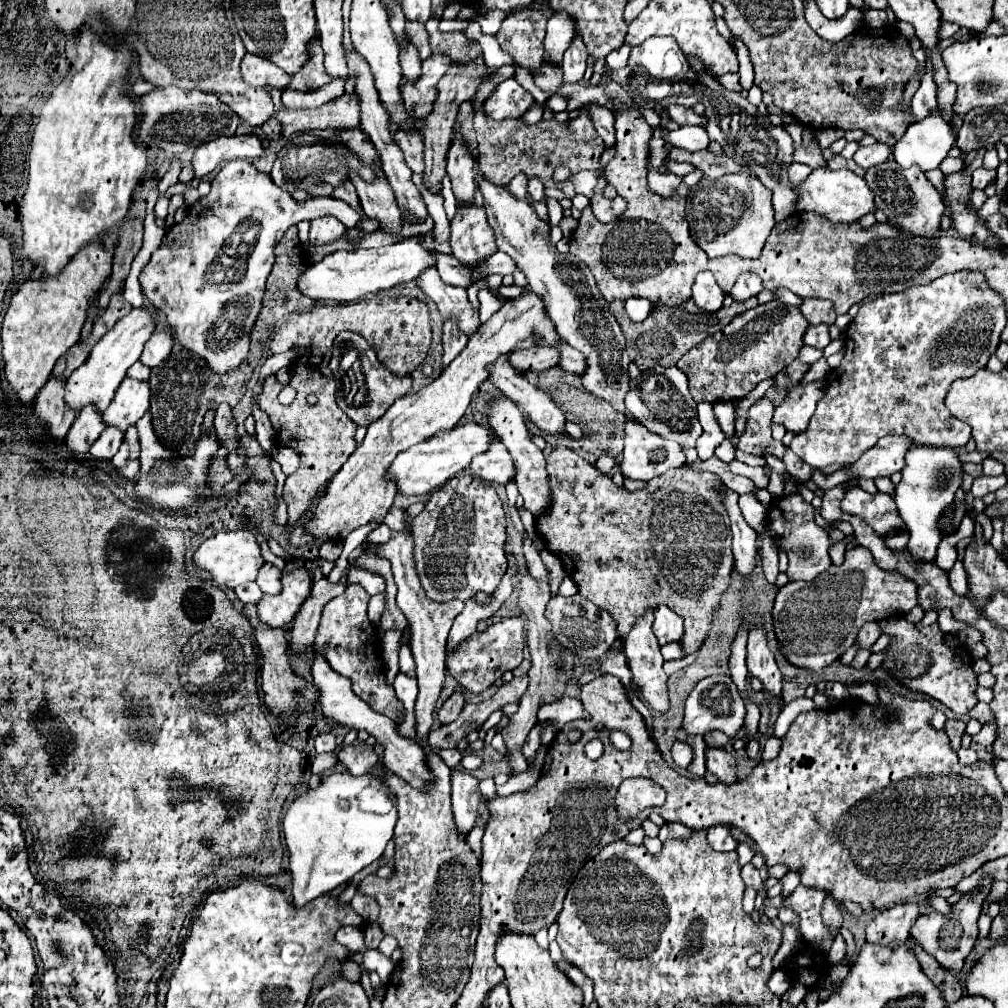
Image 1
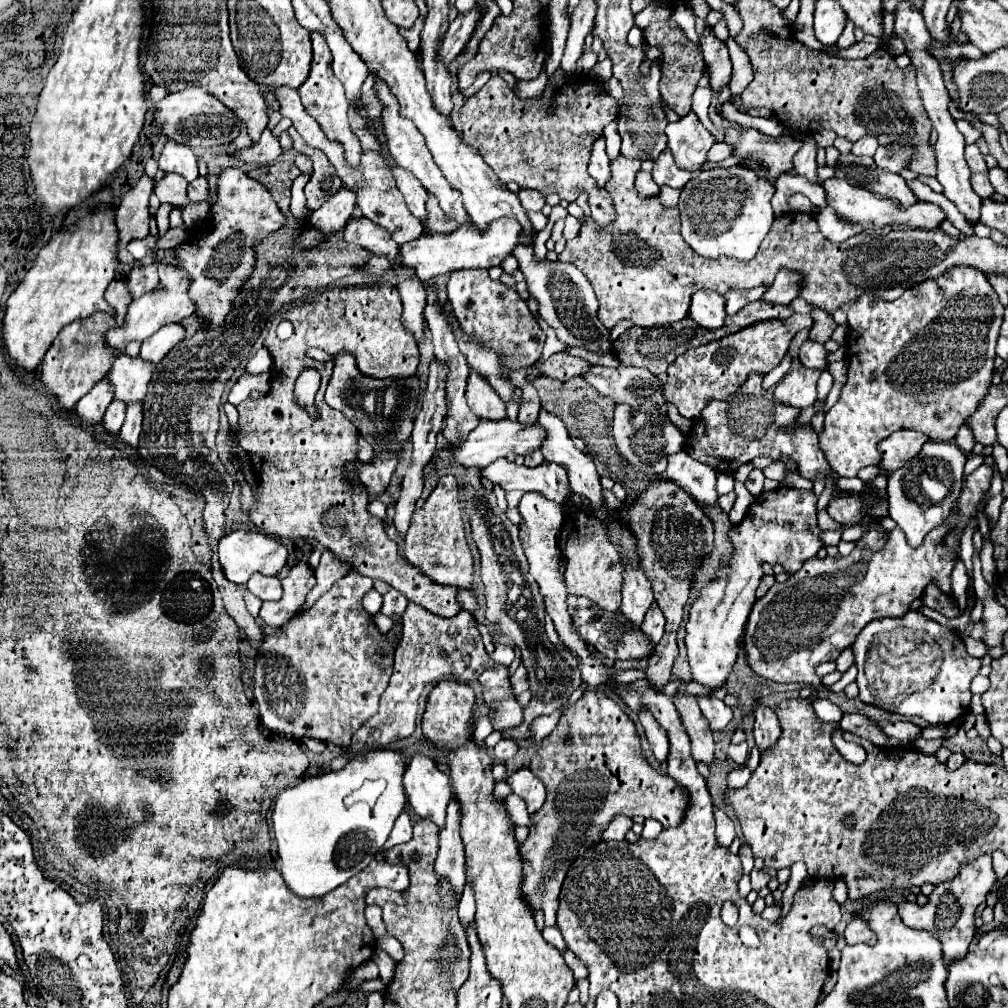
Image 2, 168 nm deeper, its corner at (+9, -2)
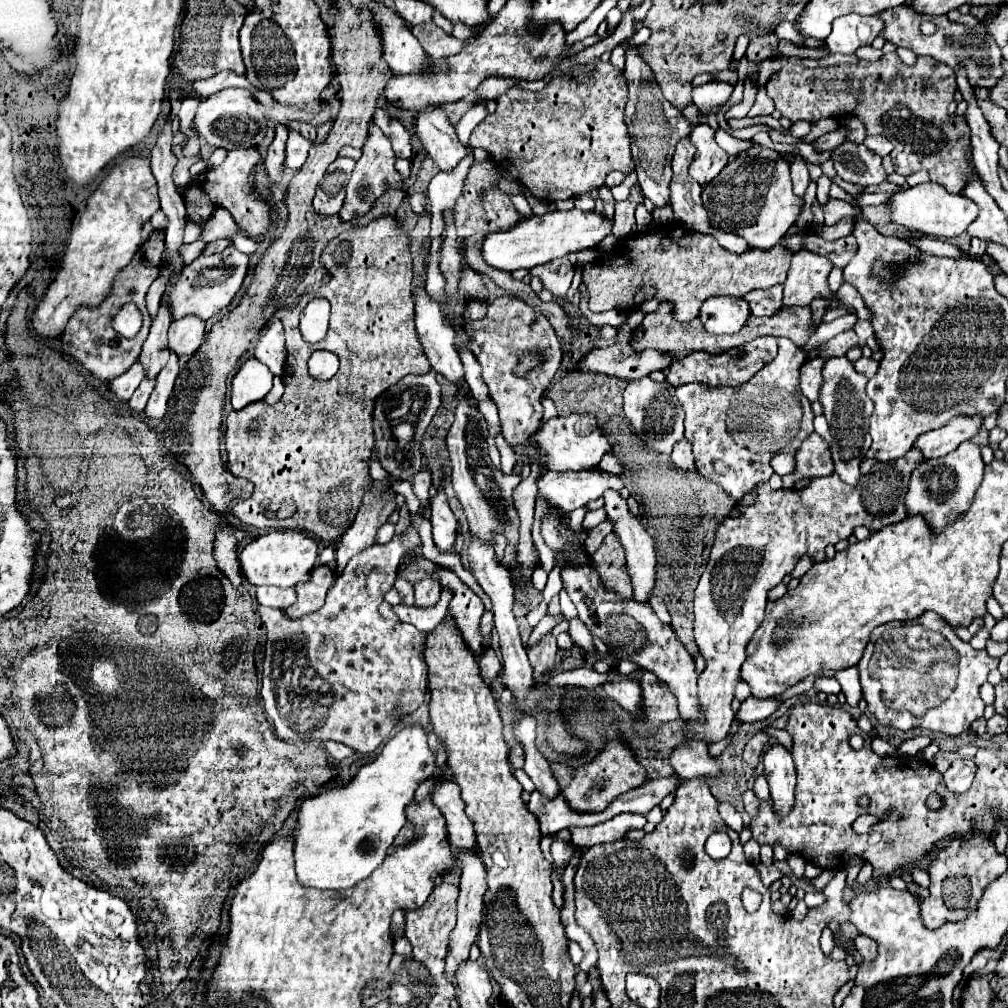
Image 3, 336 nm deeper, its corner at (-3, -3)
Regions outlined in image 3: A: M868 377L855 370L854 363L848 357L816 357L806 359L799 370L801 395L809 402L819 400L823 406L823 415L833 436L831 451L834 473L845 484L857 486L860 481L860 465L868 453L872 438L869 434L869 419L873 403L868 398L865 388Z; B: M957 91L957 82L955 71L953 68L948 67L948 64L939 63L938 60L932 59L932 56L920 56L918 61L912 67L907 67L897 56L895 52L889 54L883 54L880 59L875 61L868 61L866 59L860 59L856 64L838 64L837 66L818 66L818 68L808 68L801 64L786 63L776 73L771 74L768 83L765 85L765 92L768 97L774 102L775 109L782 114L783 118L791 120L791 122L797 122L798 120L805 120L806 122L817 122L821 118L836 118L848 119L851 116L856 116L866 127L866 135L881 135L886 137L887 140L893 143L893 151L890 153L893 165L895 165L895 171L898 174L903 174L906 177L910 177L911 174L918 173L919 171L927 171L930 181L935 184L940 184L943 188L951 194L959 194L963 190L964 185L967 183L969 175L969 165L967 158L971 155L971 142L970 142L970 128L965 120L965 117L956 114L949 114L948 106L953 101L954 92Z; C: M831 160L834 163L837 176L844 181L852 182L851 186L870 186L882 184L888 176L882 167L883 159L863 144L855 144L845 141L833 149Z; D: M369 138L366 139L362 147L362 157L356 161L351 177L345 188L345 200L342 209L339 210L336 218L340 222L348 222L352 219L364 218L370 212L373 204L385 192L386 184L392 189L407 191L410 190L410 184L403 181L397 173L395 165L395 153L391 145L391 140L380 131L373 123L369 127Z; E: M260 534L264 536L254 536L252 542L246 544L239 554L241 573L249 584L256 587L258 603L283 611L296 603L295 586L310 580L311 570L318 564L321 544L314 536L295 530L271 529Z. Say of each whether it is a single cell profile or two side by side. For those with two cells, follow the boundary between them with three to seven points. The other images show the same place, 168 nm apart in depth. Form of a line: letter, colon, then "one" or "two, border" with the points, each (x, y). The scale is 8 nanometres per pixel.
A: two, border (826, 358), (820, 370), (823, 384), (819, 389), (819, 399)
B: one
C: one
D: one
E: two, border (256, 587), (262, 584), (294, 587)

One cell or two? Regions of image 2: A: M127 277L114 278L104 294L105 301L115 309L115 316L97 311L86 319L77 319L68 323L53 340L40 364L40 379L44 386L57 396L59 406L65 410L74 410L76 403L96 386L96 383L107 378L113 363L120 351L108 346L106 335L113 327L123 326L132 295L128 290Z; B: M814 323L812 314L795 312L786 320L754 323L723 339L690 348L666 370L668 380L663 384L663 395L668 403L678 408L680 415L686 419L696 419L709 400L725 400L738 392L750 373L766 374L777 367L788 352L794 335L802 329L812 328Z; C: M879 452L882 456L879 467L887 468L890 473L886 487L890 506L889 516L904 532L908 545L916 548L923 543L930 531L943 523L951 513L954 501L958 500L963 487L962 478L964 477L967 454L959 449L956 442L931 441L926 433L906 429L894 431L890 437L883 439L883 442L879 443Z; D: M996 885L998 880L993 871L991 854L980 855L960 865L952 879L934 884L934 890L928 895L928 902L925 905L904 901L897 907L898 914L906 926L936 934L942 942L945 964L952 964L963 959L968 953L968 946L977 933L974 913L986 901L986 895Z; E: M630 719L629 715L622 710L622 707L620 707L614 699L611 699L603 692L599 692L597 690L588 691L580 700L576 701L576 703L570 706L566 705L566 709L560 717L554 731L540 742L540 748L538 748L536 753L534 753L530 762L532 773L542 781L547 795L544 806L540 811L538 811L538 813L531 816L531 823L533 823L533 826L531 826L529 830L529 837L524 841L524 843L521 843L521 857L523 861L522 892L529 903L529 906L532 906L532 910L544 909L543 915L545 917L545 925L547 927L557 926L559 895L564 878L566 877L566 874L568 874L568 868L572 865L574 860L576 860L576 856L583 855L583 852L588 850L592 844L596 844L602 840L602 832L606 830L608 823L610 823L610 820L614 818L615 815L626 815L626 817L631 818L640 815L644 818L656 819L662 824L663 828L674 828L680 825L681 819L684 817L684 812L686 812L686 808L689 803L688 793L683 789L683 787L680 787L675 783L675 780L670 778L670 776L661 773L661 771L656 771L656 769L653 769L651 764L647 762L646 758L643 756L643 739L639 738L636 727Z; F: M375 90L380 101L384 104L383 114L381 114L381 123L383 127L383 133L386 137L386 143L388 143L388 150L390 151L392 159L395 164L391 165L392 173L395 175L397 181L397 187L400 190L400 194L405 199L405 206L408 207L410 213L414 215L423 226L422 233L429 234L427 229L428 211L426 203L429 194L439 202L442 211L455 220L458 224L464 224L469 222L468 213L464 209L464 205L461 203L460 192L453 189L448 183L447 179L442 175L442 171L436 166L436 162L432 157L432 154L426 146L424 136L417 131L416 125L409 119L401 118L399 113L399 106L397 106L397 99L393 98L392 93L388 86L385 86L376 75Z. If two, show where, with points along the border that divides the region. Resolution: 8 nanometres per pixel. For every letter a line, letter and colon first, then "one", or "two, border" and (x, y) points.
A: one
B: one
C: two, border (929, 440), (914, 457), (890, 473)
D: one
E: one
F: two, border (395, 165), (399, 165), (408, 171), (429, 193)

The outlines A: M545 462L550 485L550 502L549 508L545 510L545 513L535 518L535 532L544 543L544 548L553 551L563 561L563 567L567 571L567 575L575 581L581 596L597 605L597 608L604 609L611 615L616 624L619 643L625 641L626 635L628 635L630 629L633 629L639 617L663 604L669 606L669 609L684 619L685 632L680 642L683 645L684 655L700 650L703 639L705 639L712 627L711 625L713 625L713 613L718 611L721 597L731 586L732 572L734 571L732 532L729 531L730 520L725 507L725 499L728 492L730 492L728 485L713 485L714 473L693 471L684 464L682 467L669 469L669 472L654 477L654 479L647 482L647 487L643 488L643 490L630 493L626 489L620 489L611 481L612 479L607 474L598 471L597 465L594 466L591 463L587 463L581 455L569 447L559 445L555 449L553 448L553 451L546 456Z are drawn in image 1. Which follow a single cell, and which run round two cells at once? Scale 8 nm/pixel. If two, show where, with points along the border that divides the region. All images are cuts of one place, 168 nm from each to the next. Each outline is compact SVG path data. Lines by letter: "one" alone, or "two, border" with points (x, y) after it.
A: one

